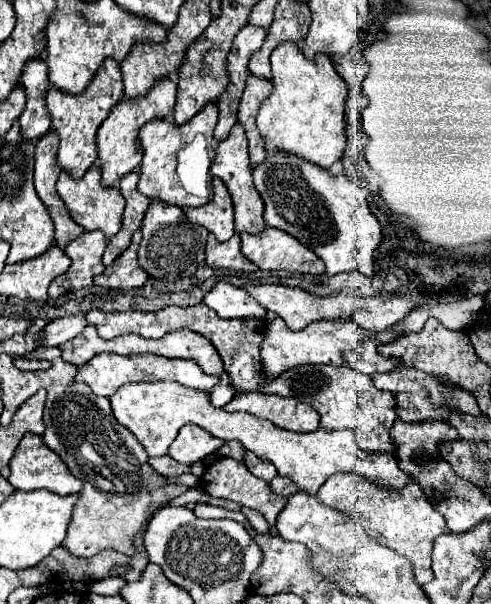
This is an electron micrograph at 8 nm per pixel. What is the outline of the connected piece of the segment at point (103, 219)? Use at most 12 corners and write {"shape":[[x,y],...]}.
{"shape":[[91,166],[81,178],[65,170],[57,192],[71,218],[107,238],[121,226],[125,198],[101,184]]}

